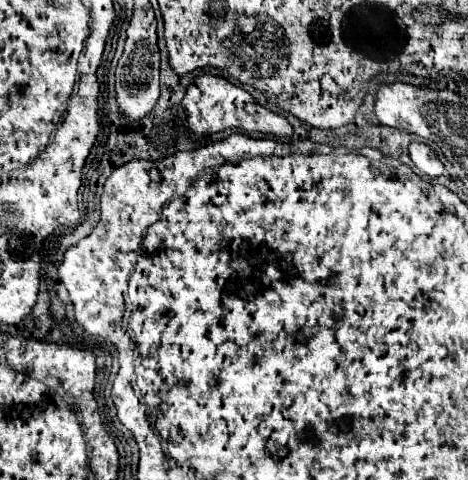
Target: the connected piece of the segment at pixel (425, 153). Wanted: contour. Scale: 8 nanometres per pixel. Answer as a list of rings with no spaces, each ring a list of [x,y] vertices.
[[[411,142],[409,144],[409,156],[413,160],[413,164],[427,176],[431,178],[437,178],[445,172],[443,168],[443,162],[437,158],[437,154],[427,146],[427,144],[421,144],[421,142]]]

